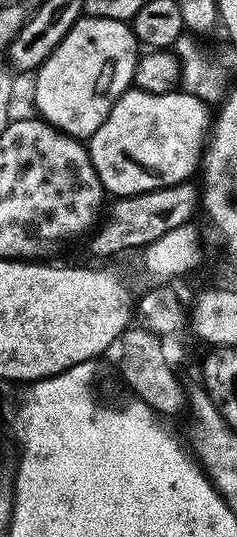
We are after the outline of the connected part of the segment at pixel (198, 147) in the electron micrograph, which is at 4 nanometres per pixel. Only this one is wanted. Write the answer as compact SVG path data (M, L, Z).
M136 89L121 94L107 121L87 140L95 173L106 192L113 197L138 195L192 180L211 127L209 111L199 97L180 89L166 95Z

